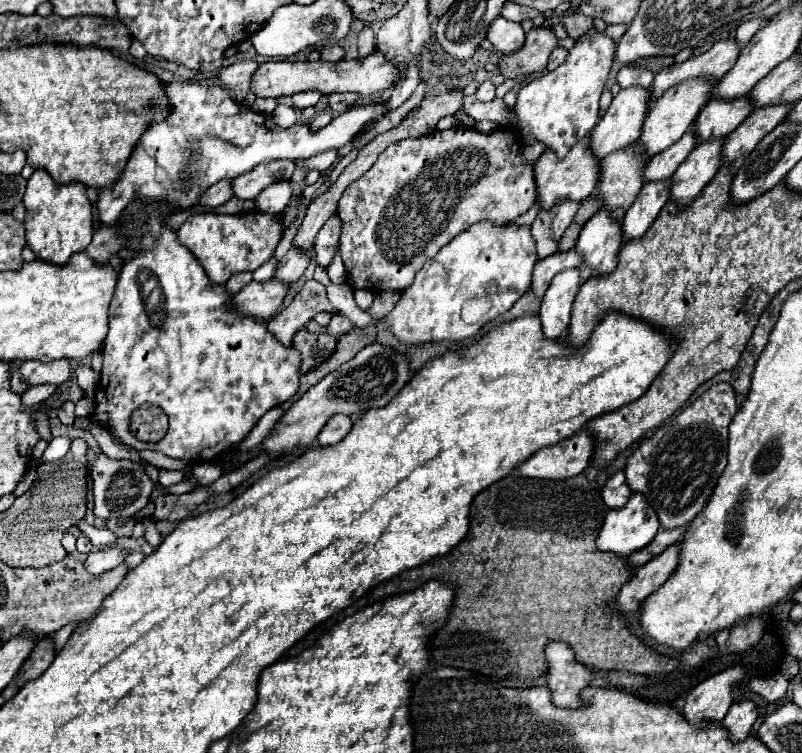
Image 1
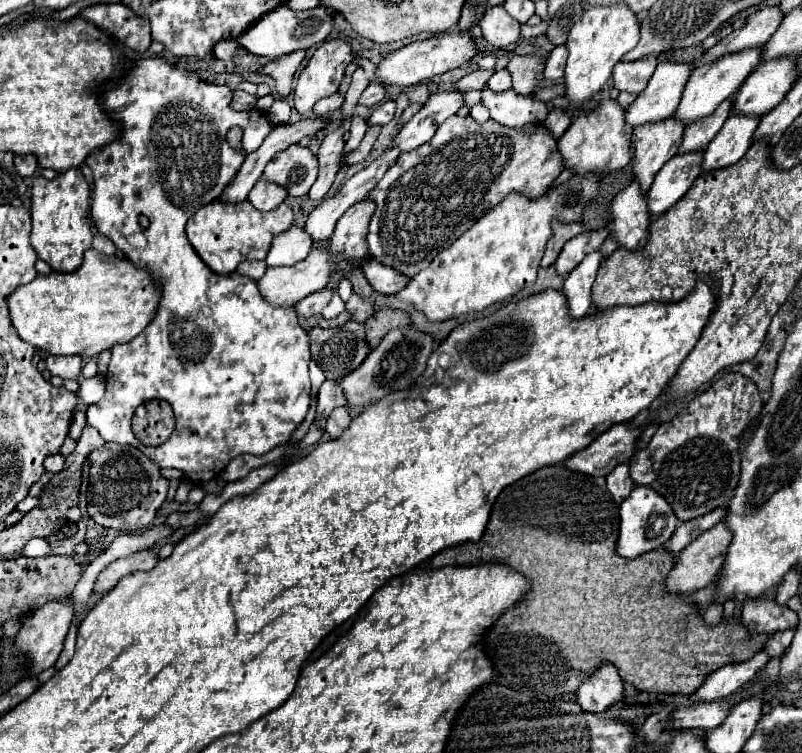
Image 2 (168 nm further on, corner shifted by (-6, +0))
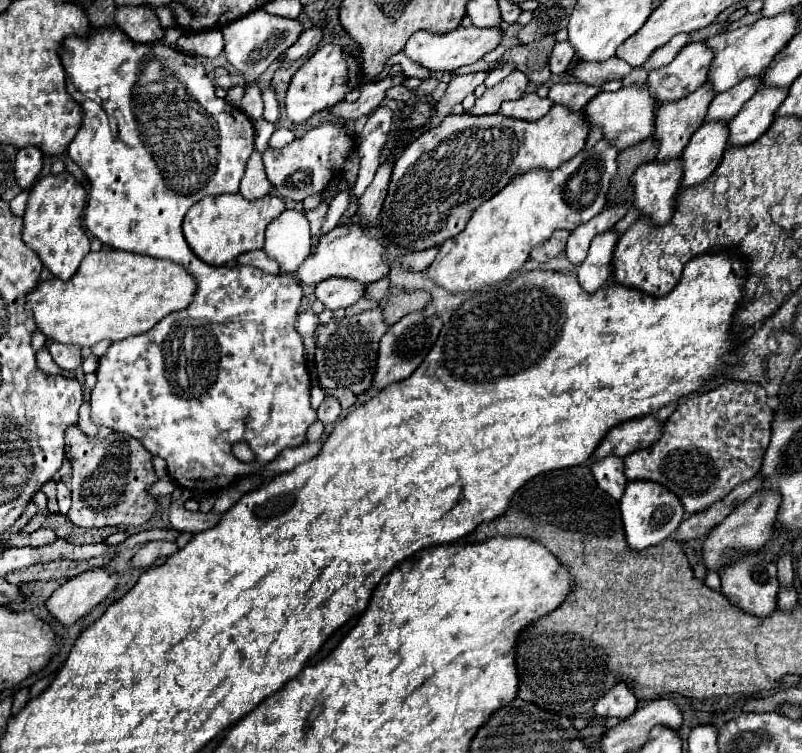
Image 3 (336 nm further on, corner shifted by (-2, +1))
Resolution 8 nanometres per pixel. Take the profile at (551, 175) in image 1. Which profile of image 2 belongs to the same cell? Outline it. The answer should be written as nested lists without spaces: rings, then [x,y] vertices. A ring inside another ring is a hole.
[[[603,99],[599,107],[593,111],[583,111],[579,119],[573,119],[571,127],[559,139],[559,151],[563,155],[565,167],[575,169],[575,173],[585,175],[585,171],[619,171],[631,163],[631,151],[627,151],[627,143],[631,143],[633,127],[627,127],[625,107],[621,107],[615,99]]]

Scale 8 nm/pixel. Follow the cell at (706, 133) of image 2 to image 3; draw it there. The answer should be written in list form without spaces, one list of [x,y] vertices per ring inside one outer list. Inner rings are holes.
[[[747,78],[739,82],[739,86],[733,86],[731,90],[717,94],[709,104],[703,122],[729,122],[755,92],[755,78]]]

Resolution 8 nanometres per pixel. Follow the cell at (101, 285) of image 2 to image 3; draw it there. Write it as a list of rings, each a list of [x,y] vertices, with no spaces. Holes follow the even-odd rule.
[[[99,250],[99,252],[89,252],[83,258],[79,270],[71,280],[63,282],[59,278],[51,278],[49,282],[39,282],[35,290],[31,290],[25,296],[25,312],[33,316],[37,330],[41,330],[47,336],[47,340],[73,344],[79,348],[91,348],[101,340],[119,342],[129,336],[137,336],[151,330],[167,314],[189,306],[193,294],[195,294],[195,280],[179,264],[151,256],[139,256],[133,252]]]

